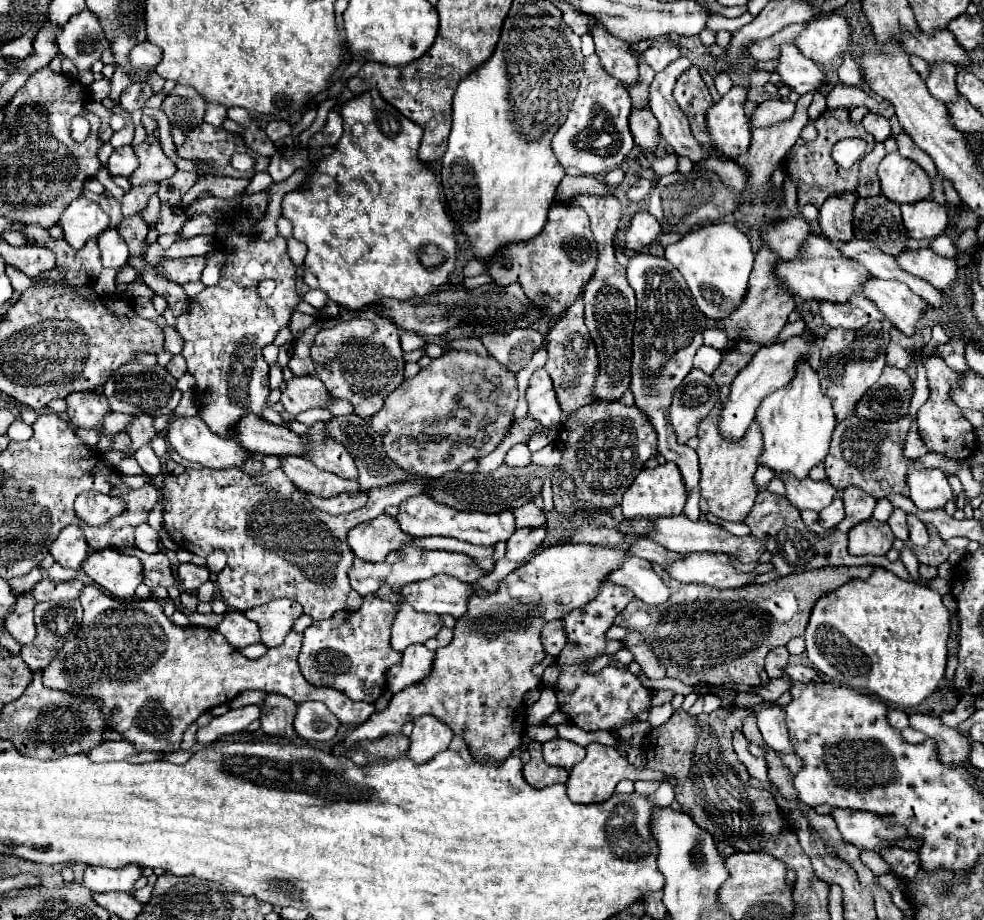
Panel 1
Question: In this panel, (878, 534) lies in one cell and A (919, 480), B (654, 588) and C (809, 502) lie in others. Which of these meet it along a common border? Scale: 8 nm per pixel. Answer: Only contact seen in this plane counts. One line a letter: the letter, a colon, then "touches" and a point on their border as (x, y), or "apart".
A: apart
B: apart
C: apart

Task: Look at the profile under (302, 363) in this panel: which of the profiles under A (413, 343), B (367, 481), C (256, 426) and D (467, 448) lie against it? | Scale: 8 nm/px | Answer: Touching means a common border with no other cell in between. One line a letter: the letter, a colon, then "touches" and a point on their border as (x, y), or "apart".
A: touches (400, 342)
B: touches (360, 415)
C: apart
D: touches (386, 397)

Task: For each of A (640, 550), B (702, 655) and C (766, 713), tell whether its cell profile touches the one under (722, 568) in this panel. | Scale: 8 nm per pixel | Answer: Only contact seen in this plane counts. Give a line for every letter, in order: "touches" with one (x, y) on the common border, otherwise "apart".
A: touches (673, 560)
B: touches (703, 584)
C: apart

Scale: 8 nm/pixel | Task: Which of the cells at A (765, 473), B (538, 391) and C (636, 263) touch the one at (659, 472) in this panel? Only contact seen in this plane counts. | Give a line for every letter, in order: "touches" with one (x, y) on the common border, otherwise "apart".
A: apart
B: apart
C: touches (680, 475)

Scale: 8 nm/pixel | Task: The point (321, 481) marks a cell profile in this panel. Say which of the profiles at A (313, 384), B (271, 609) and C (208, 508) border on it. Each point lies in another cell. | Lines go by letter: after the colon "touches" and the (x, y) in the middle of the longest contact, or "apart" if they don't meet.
A: apart
B: apart
C: touches (292, 481)

